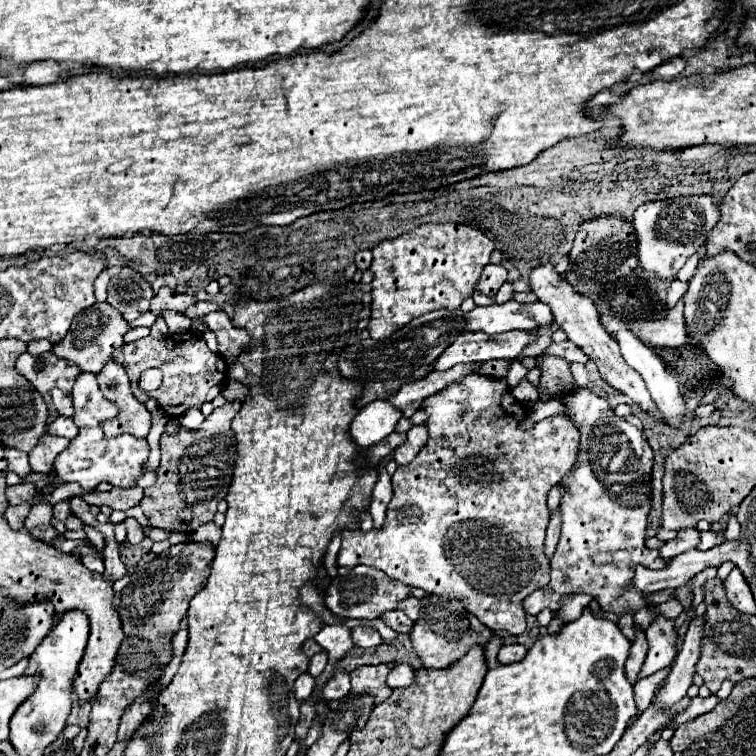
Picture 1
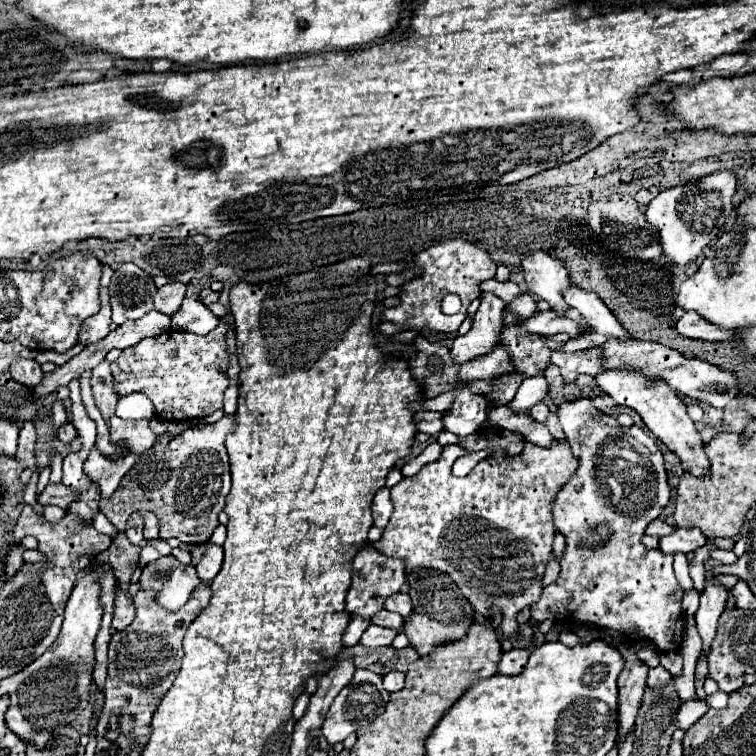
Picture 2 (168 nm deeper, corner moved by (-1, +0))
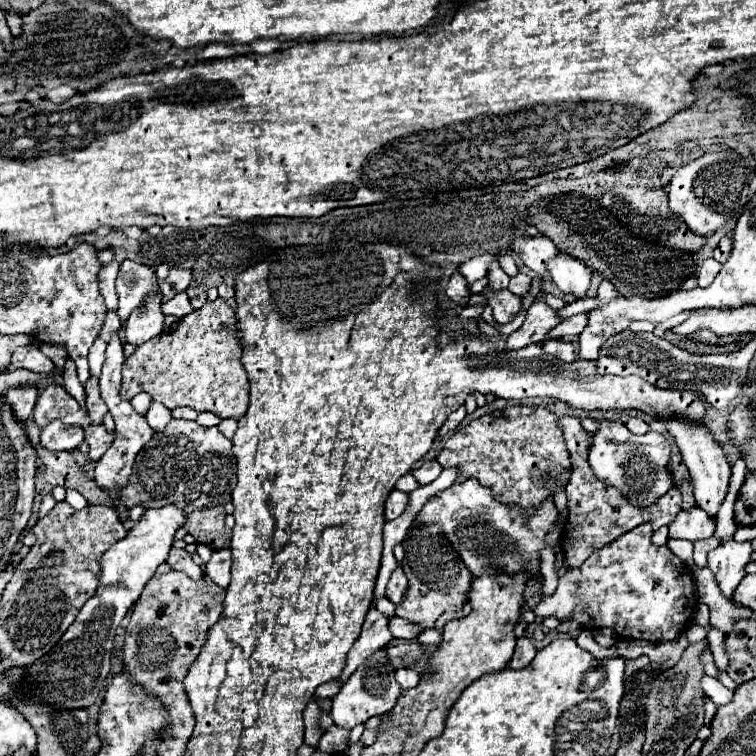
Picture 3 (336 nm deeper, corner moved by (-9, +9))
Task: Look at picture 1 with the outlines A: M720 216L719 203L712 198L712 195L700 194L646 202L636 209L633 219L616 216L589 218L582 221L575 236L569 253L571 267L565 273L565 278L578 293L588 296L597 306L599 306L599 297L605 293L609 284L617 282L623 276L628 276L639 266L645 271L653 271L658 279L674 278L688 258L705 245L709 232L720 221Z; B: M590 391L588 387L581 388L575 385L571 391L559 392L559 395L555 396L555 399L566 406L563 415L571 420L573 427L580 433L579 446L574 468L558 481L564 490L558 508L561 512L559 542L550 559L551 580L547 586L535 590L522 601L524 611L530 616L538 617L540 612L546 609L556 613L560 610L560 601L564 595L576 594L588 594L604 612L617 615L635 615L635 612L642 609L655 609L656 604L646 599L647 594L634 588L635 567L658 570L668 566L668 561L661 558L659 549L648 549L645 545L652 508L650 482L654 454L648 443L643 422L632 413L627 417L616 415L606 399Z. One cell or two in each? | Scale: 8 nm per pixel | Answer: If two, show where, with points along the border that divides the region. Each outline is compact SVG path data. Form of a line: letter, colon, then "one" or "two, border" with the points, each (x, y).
A: two, border (631, 219), (631, 224), (637, 236), (636, 249), (639, 265)
B: one

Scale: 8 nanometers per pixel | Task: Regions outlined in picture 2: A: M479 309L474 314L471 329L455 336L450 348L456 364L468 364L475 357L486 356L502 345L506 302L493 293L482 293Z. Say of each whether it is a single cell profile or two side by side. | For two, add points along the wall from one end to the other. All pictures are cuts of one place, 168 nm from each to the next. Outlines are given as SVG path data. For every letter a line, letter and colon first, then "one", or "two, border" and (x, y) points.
A: one

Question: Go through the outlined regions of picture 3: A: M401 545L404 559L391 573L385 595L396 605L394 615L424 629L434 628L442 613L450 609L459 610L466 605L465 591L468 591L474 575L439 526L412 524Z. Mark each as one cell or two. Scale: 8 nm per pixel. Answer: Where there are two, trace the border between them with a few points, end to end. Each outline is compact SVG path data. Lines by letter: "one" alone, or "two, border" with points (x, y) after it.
A: two, border (399, 565), (406, 577), (407, 589), (403, 598), (396, 606)

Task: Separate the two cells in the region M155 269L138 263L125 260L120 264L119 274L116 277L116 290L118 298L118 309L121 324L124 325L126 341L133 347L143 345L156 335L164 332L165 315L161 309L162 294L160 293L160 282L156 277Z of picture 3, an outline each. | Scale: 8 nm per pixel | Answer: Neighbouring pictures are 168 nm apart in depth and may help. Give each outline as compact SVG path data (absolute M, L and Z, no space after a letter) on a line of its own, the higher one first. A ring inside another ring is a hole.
M125 260L120 264L119 274L116 277L118 309L121 324L125 324L132 311L142 306L148 297L156 294L160 282L156 277L155 269L138 263Z
M160 290L156 294L148 297L142 306L132 311L132 315L127 318L124 325L126 341L133 347L143 345L156 335L164 332L165 315L161 309L162 294Z

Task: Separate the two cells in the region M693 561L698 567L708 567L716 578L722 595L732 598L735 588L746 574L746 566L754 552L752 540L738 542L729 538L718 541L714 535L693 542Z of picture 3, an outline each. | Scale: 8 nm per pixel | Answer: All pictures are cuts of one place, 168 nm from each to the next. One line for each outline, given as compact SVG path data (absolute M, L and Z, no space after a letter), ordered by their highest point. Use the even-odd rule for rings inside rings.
M714 535L707 539L699 539L699 541L693 542L693 561L698 567L708 567L708 554L712 549L717 548L720 541Z
M732 538L720 544L708 554L708 569L716 578L722 595L732 598L735 588L745 577L754 547L752 540L738 542Z

